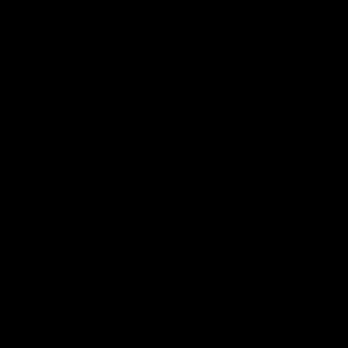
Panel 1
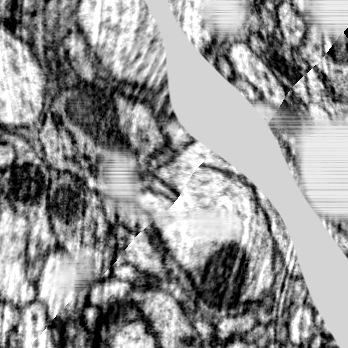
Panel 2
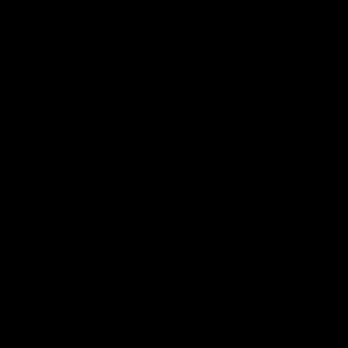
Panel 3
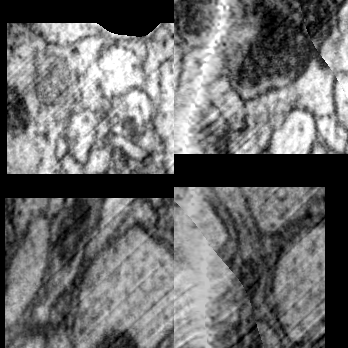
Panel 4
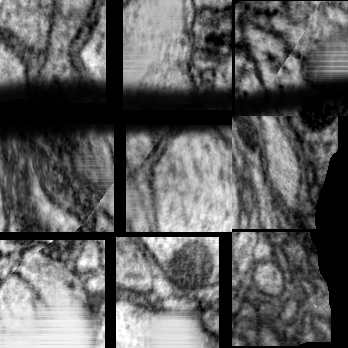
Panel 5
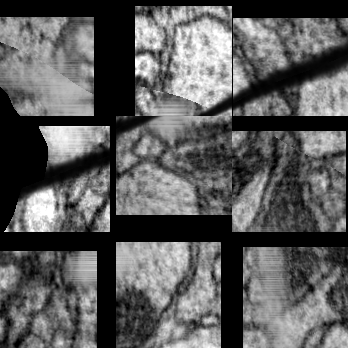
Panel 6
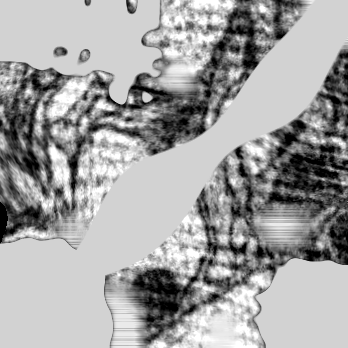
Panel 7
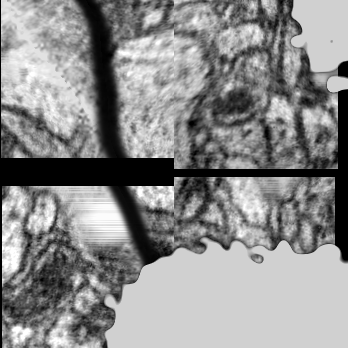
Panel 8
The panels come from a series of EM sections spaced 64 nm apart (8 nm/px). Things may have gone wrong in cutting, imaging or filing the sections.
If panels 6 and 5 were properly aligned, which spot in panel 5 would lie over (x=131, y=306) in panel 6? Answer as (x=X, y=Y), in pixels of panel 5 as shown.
(x=191, y=259)

